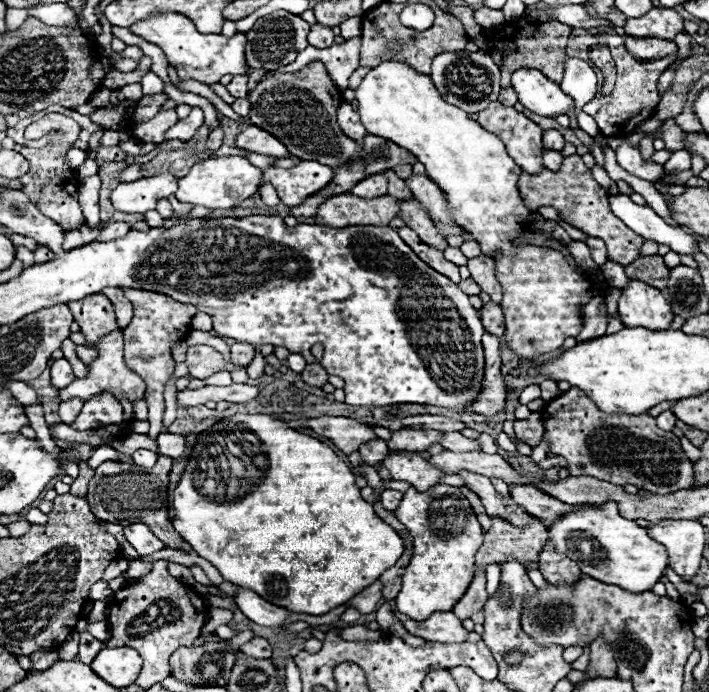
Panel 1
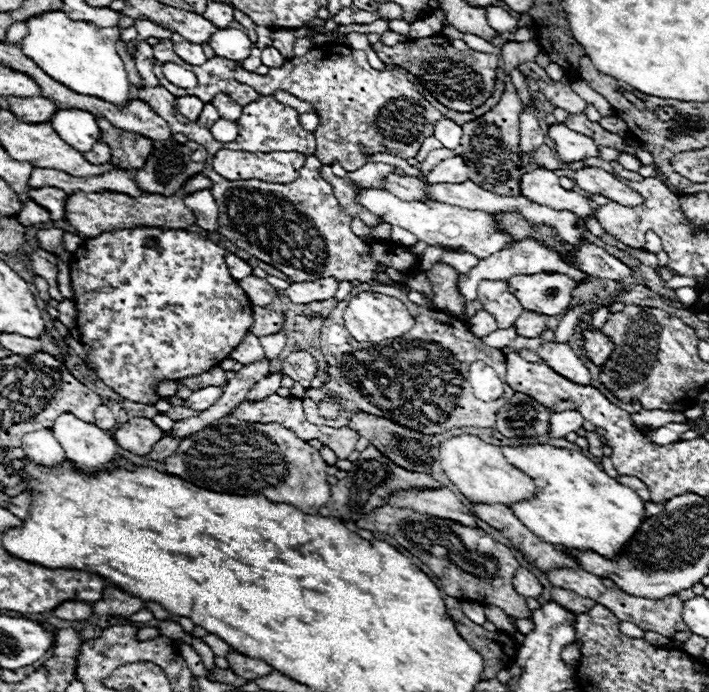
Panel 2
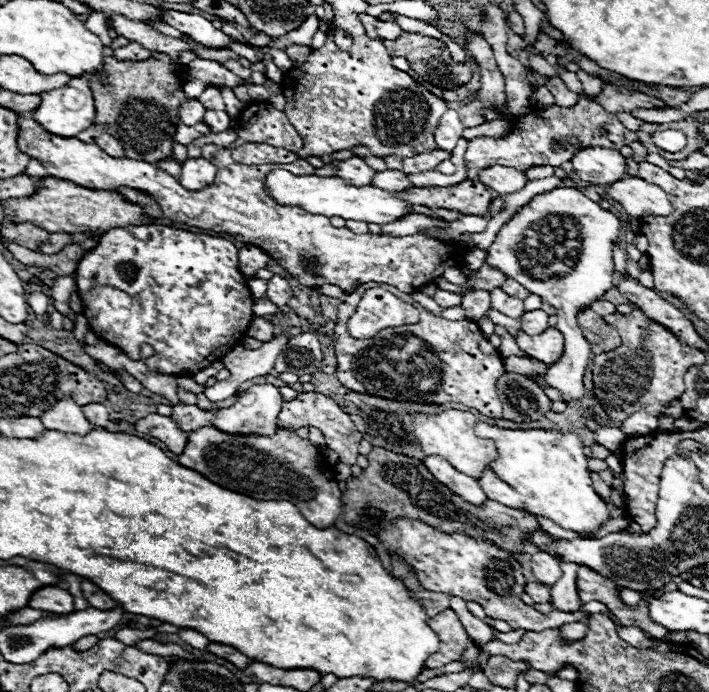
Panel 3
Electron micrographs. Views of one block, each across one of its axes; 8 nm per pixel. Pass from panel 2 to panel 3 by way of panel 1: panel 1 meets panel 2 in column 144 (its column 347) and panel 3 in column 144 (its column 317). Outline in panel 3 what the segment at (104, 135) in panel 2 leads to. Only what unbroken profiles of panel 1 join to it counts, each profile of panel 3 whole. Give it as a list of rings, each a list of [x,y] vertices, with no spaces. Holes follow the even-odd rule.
[[[154,52],[146,62],[120,62],[116,58],[106,58],[106,82],[98,82],[98,78],[90,78],[90,88],[96,104],[96,122],[104,124],[106,130],[122,140],[126,158],[138,158],[144,162],[158,162],[172,156],[174,144],[174,126],[180,122],[178,108],[188,96],[182,90],[182,78],[178,78],[178,64],[170,60],[166,54]]]

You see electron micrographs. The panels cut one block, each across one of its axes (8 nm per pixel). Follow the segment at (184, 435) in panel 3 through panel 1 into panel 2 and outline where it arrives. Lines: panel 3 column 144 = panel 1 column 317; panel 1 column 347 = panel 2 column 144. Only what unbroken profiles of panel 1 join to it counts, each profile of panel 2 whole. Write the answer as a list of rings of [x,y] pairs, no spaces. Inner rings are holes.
[[[132,418],[114,432],[116,442],[136,454],[150,454],[162,436],[164,432],[150,418]]]

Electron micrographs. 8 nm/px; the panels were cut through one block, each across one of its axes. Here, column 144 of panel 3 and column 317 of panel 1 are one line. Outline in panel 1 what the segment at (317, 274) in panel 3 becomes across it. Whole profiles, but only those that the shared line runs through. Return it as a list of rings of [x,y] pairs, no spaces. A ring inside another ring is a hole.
[[[302,160],[294,168],[268,168],[264,170],[262,182],[270,180],[272,186],[278,192],[278,198],[288,206],[300,206],[304,198],[316,194],[316,190],[322,190],[332,182],[332,168],[320,162]]]

